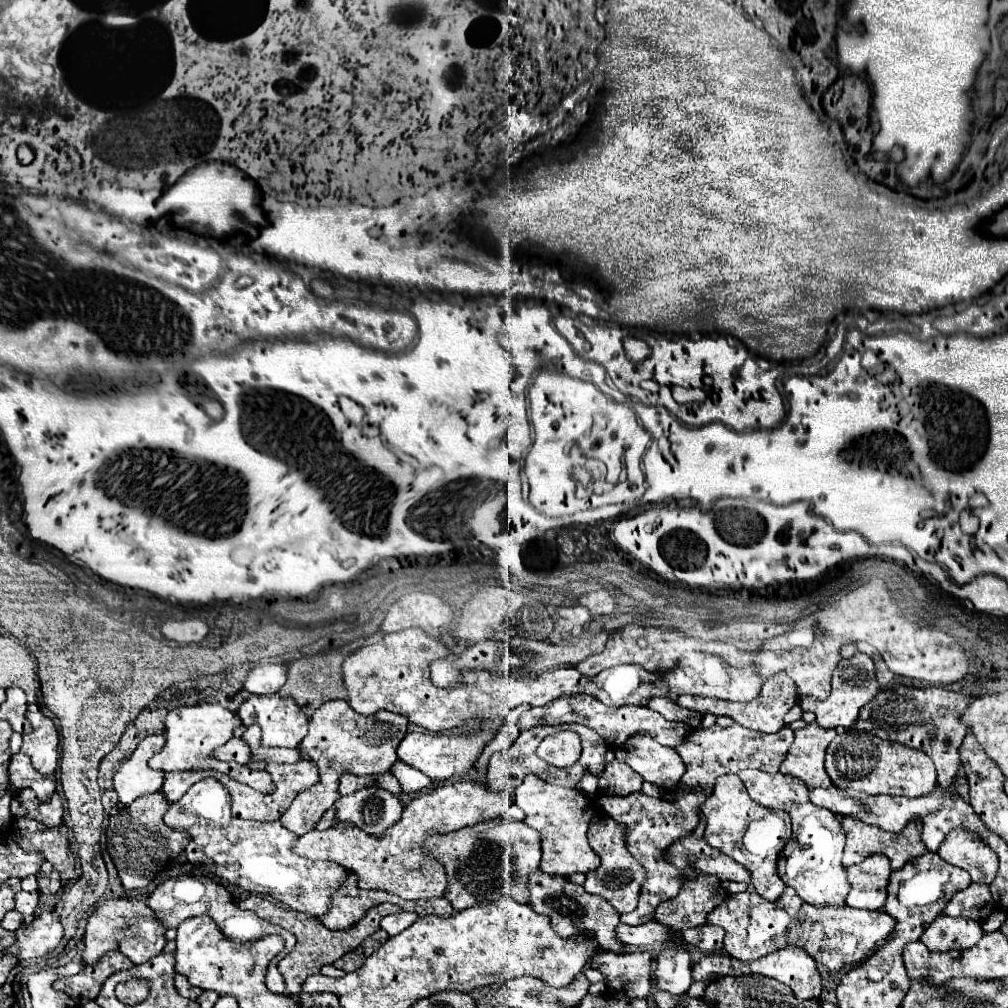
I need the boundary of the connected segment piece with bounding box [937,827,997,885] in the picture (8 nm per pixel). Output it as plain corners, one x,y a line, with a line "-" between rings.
965,827
951,829
937,849
937,855
947,863
965,869
977,883
985,881
989,885
995,879
997,855
993,855
993,849
989,849
977,833

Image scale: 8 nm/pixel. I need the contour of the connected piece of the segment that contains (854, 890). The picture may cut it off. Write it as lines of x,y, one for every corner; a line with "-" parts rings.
871,855
863,863
847,867
851,891
845,905
855,909
883,909
889,875
891,867
885,855

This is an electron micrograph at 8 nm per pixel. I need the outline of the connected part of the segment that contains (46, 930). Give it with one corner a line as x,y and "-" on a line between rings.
49,911
33,919
33,925
21,925
15,933
15,943
9,947
7,955
15,955
19,961
33,957
43,957
51,953
63,939
63,927
59,917

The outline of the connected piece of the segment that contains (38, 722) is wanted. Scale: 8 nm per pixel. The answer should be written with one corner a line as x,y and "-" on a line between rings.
41,711
27,713
27,719
33,725
33,731
23,735
23,747
21,751
31,757
33,767
43,773
51,775
55,773
57,761
59,761
59,735
55,723
43,715

